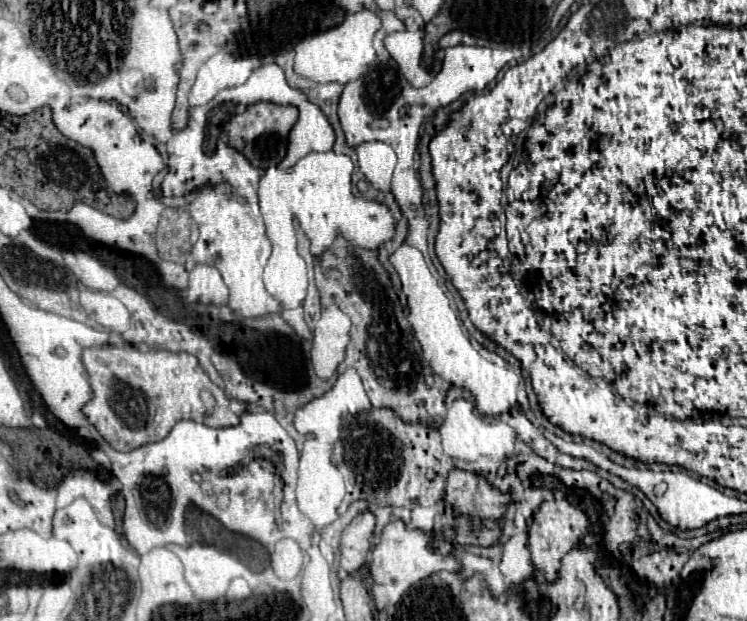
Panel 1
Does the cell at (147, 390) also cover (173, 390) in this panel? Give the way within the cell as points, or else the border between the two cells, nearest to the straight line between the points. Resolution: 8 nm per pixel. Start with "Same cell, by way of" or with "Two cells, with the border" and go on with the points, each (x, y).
Same cell, by way of (160, 384)

